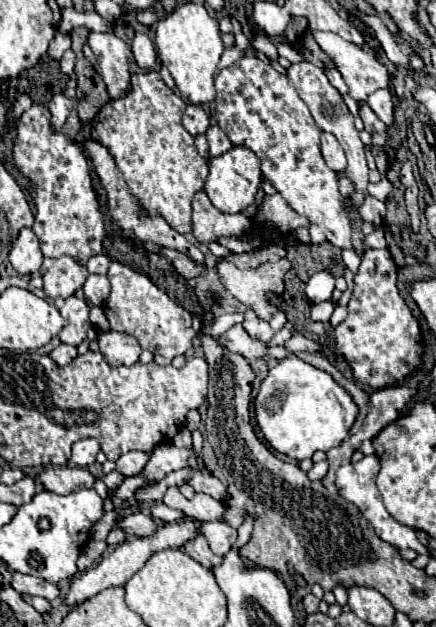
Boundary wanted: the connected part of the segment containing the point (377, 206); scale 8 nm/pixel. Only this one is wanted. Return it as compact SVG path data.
M366 197L364 205L358 209L358 213L362 215L364 221L370 221L374 225L380 225L384 223L384 215L386 215L386 207L382 201L374 199L374 197Z

